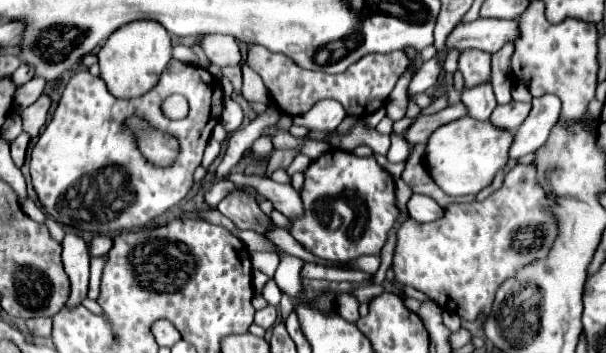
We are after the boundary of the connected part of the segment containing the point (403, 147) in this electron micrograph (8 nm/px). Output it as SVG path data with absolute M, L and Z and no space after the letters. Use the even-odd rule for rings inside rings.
M391 132L391 148L387 152L387 160L389 162L401 162L405 160L409 154L409 142L397 134L397 132Z

